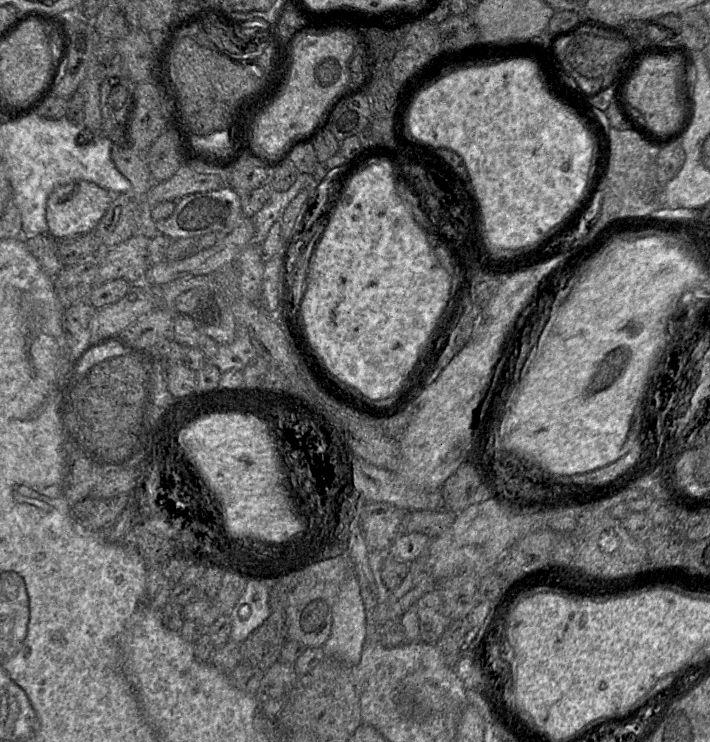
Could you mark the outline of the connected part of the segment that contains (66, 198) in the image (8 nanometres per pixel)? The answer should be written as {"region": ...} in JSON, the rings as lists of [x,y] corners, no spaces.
{"region":[[[75,181],[55,188],[47,199],[46,221],[48,235],[58,240],[73,235],[94,232],[94,229],[106,213],[113,195],[88,181]]]}

